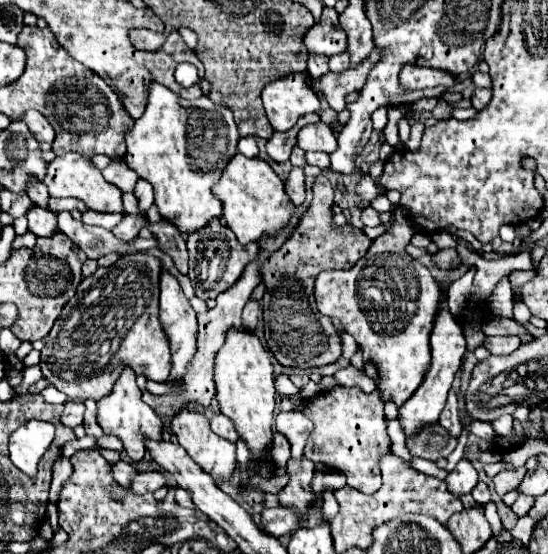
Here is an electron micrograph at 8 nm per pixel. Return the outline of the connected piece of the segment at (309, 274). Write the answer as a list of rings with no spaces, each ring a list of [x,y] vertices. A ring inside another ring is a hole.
[[[326,175],[316,177],[312,191],[314,199],[296,229],[292,231],[292,235],[262,265],[262,281],[266,283],[266,293],[260,299],[260,307],[264,311],[264,331],[268,347],[278,359],[278,363],[300,369],[322,367],[334,363],[342,355],[340,333],[336,331],[332,319],[324,317],[316,309],[312,281],[320,271],[352,267],[372,243],[362,229],[350,225],[332,229],[330,207],[334,191]]]

